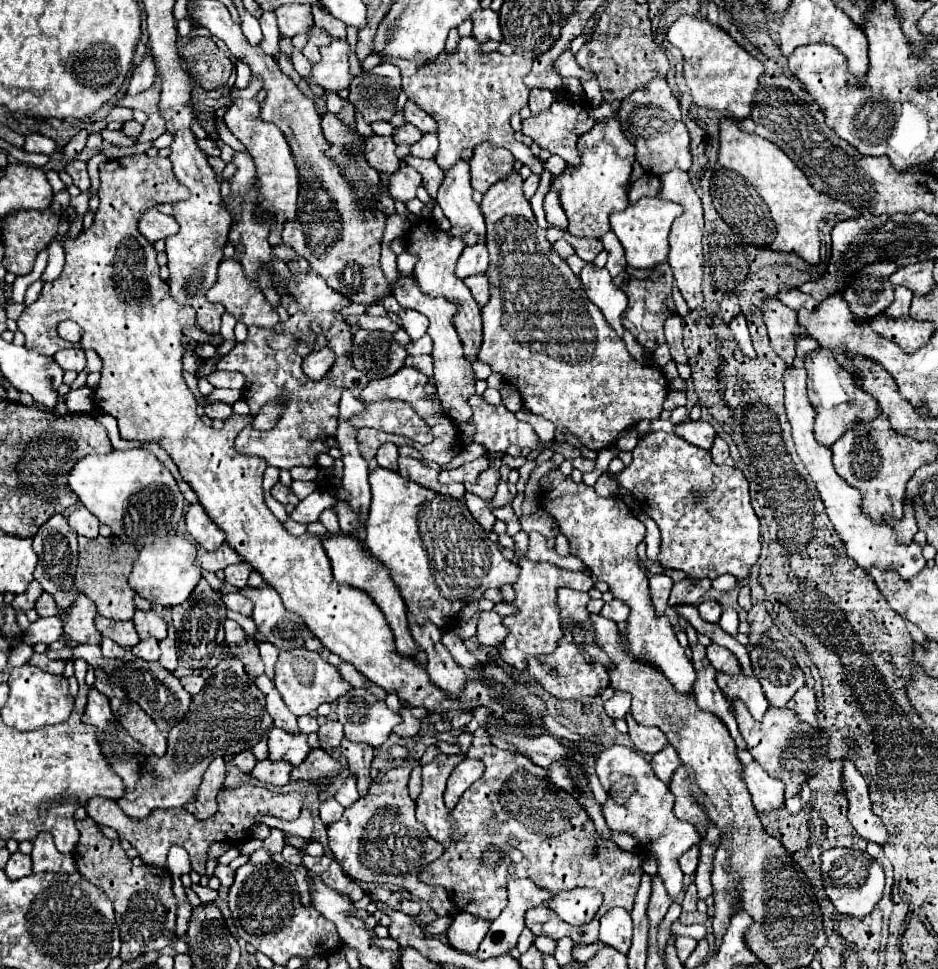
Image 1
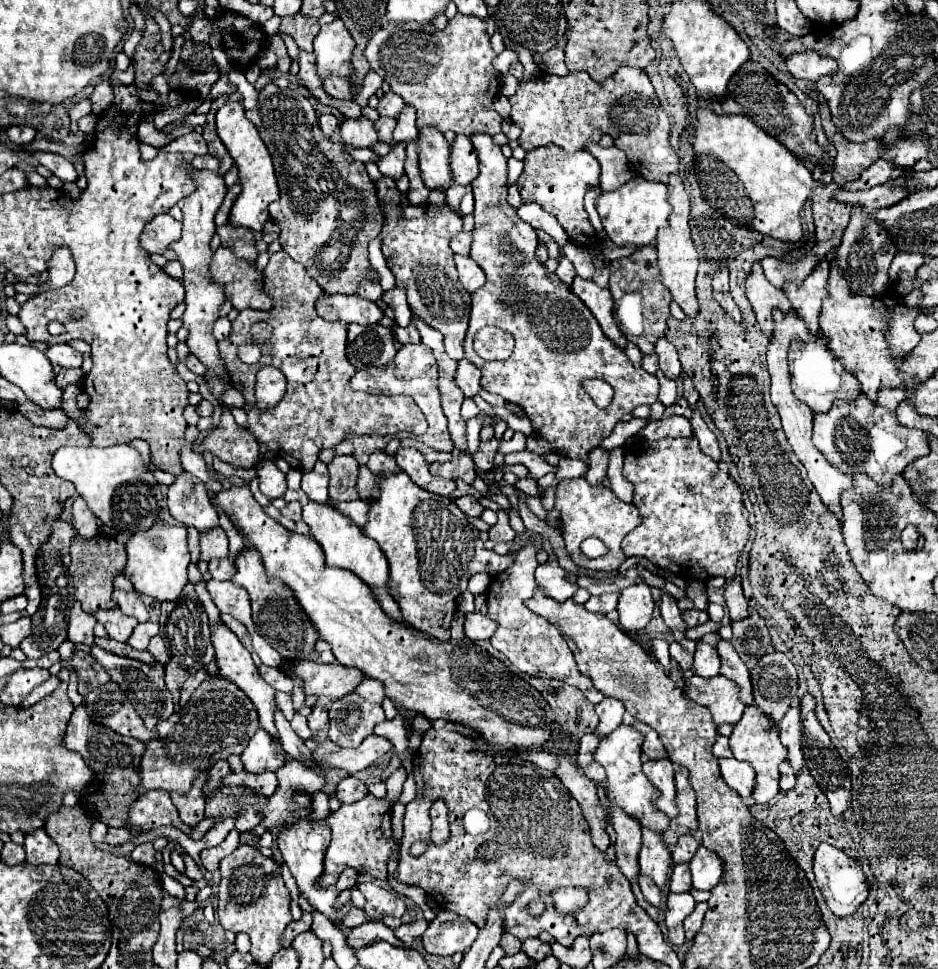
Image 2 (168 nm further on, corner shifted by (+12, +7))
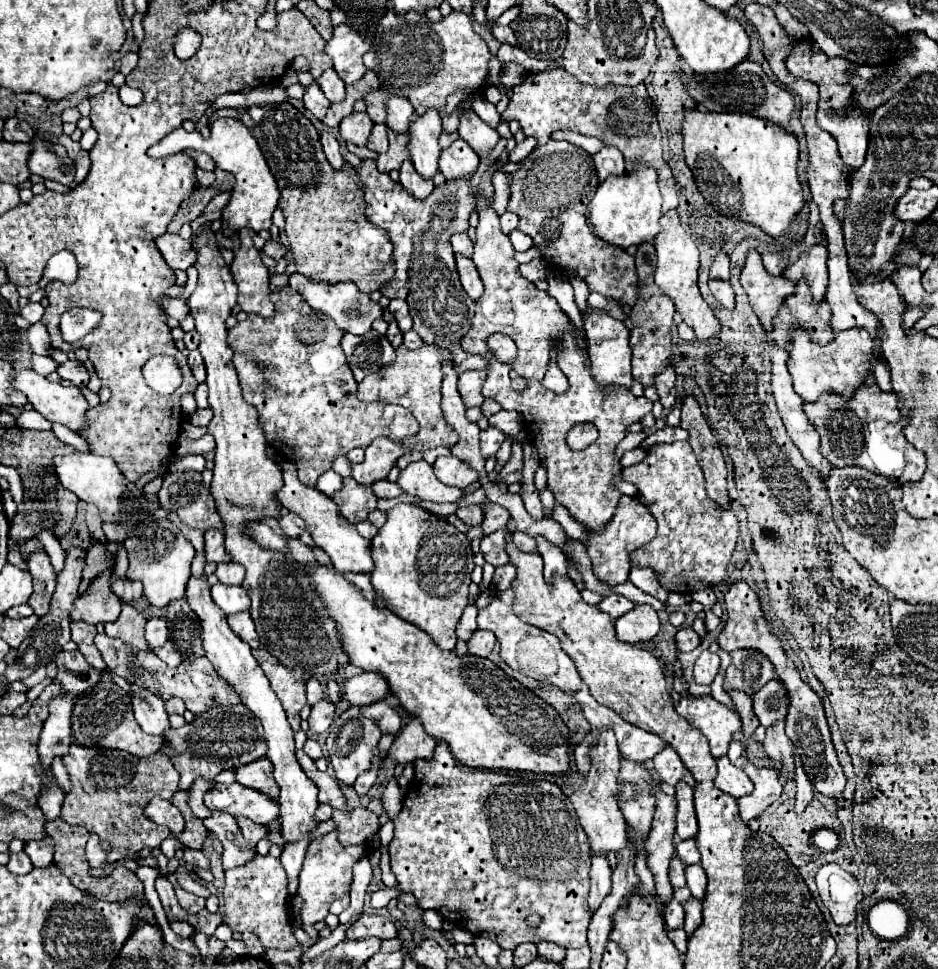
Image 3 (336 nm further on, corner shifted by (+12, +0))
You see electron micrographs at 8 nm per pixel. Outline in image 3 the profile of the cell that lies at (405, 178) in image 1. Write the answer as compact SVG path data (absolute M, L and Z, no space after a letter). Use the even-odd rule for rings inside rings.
M388 132L390 136L390 148L388 152L380 154L376 164L378 164L378 170L380 172L390 172L390 170L400 170L404 158L410 158L410 150L408 150L408 134L392 134Z

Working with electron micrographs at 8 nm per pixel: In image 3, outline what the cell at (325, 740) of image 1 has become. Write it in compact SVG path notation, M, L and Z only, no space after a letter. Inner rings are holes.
M320 700L312 706L312 712L308 716L308 724L310 724L310 732L312 734L322 734L330 728L332 724L332 718L334 718L334 704L326 702L326 700Z

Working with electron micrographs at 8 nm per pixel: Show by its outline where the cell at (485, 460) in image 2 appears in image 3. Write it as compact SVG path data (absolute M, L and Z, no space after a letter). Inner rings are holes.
M488 428L486 432L480 434L480 452L482 456L488 460L492 456L496 456L496 452L500 450L500 444L504 442L504 432L500 432L498 428Z

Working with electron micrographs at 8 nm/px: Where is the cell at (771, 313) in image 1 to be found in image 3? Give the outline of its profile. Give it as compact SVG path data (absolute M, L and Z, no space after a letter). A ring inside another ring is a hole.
M750 252L740 274L740 284L750 298L750 306L758 316L762 328L770 334L774 330L774 318L784 304L786 294L794 294L796 284L786 278L772 278L764 266L758 252Z

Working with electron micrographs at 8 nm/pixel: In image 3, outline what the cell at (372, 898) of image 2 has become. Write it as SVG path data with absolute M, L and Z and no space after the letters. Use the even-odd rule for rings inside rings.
M364 912L346 932L346 938L350 940L358 940L358 938L368 938L368 936L376 936L380 940L386 938L396 938L396 926L394 922L390 922L386 916L382 914L368 914Z

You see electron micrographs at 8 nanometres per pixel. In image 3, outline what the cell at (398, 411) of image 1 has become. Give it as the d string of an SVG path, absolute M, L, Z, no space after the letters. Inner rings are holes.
M288 284L270 292L272 300L276 302L274 318L262 318L258 314L250 314L246 320L238 322L228 332L228 346L234 350L232 362L238 372L244 400L256 406L260 416L258 422L264 430L266 442L274 448L274 452L280 458L284 456L284 460L290 460L296 464L302 484L314 486L318 476L330 470L332 460L336 456L344 456L348 450L356 446L366 448L374 438L380 438L380 436L386 436L390 440L402 440L402 438L414 436L420 430L420 424L414 418L414 414L410 414L404 406L384 404L384 402L364 402L356 398L356 380L352 376L352 370L340 346L344 332L336 326L314 326L310 322L312 310L300 298L290 298L292 294L296 292ZM246 350L252 350L256 358L264 362L264 368L258 368L254 362L248 362L240 354ZM264 380L272 380L272 394L266 394L266 388L262 386Z

